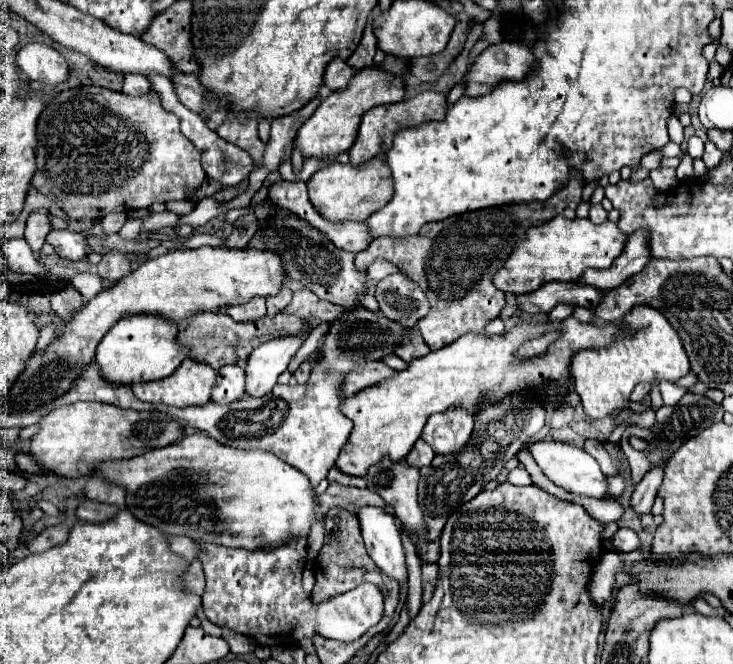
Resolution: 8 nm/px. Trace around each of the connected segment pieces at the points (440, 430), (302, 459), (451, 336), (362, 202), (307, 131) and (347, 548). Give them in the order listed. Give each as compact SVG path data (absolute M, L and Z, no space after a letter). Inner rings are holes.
M463 408L433 414L423 428L421 438L435 450L435 454L457 454L473 432L473 416Z
M361 306L351 308L329 324L329 330L321 342L321 356L313 362L313 370L307 384L295 384L295 386L277 384L271 390L271 394L261 398L247 398L225 406L209 402L205 406L187 406L187 408L169 408L165 404L141 402L133 396L129 386L107 384L101 378L93 360L85 368L83 376L75 380L71 390L65 396L61 396L61 400L57 398L51 404L51 408L73 404L79 400L95 400L121 408L133 408L133 410L161 410L169 414L173 420L177 420L181 428L189 426L189 428L203 430L205 434L209 434L211 438L215 438L225 446L249 448L249 450L257 448L257 450L273 452L283 462L307 474L311 486L317 488L317 484L335 466L335 460L353 430L353 422L347 416L343 416L343 412L339 410L343 402L343 394L341 394L343 380L355 366L367 362L381 362L385 356L395 354L395 348L401 344L401 340L417 332L417 328L401 328L395 320L389 322L387 318L381 316L371 318L367 312L369 310Z
M571 168L571 178L547 202L519 202L485 210L467 212L441 222L425 224L419 234L407 238L377 238L367 250L355 256L357 268L367 270L373 260L383 258L409 274L421 286L429 300L429 314L417 322L423 340L431 350L439 350L459 336L469 332L483 332L485 324L499 316L505 306L505 294L493 284L493 276L503 268L507 256L519 242L527 238L527 228L539 226L555 216L575 218L575 210L583 200L581 170Z
M371 158L359 166L329 162L325 168L317 170L309 182L309 200L325 220L345 222L345 220L367 220L369 214L377 212L381 204L389 202L393 196L393 184L389 178L389 168L381 158Z
M377 68L359 70L351 78L351 82L345 90L331 92L319 104L319 108L313 112L313 116L297 130L293 146L303 154L303 158L319 158L323 162L329 162L353 146L361 116L367 110L371 110L373 106L399 102L401 98L403 98L403 80L399 80L399 88L397 88L397 80Z
M341 510L339 512L339 522L337 522L337 534L333 534L333 538L321 548L321 554L317 556L315 560L315 588L311 592L311 600L313 604L321 604L337 594L343 594L351 588L355 588L357 584L361 582L371 582L375 584L377 588L381 588L381 594L385 598L385 612L383 612L383 618L377 626L373 626L367 634L369 638L375 636L377 632L385 630L395 614L395 608L397 608L397 602L399 602L399 584L395 580L389 580L377 566L375 562L369 558L367 550L365 550L365 544L363 544L363 536L361 536L361 530L359 530L359 520L355 514L347 512L347 510Z

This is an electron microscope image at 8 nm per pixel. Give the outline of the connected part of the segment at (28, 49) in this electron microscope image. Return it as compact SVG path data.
M27 44L15 56L17 68L23 70L27 80L43 84L61 84L69 78L69 66L65 58L51 46Z

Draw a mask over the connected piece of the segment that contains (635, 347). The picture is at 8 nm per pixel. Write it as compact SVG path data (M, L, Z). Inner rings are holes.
M635 306L623 320L625 328L633 330L633 336L627 336L625 340L617 338L607 348L581 350L571 362L575 390L581 396L585 414L591 418L605 418L615 410L629 408L629 394L639 382L655 384L661 380L679 380L689 374L689 358L681 338L661 312L649 306Z

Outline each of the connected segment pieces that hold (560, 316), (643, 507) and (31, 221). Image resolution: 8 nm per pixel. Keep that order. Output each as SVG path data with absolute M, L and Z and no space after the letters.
M557 304L551 312L549 312L549 318L551 320L565 320L567 316L571 316L573 312L573 306L571 304Z
M665 464L653 466L641 478L641 482L635 486L635 492L633 492L633 498L631 498L631 506L633 506L635 512L639 512L639 514L649 514L651 512L653 500L657 496L657 488L663 482L663 472L665 472Z
M33 212L27 218L25 240L29 242L33 252L39 252L45 244L45 236L51 232L51 214L49 212Z

